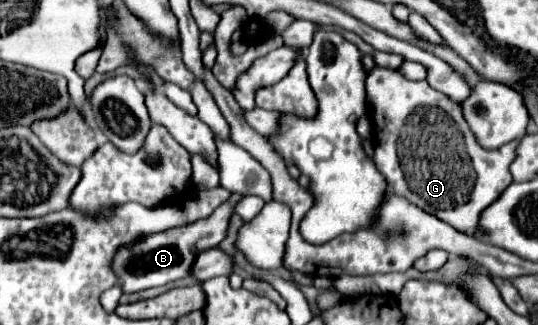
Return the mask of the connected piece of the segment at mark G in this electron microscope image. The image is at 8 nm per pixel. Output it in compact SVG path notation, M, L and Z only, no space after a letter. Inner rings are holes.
M373 68L367 76L367 100L371 104L371 124L373 124L373 140L375 140L375 164L379 172L385 176L387 184L393 188L397 196L403 196L411 204L421 210L437 216L439 220L451 224L459 232L473 234L479 222L481 210L485 210L491 202L499 198L499 194L511 184L509 164L515 158L515 144L505 144L497 150L479 148L475 136L471 134L467 122L463 120L461 106L451 102L441 92L433 90L425 80L411 82L403 78L397 70ZM405 166L417 166L419 172L405 172Z

